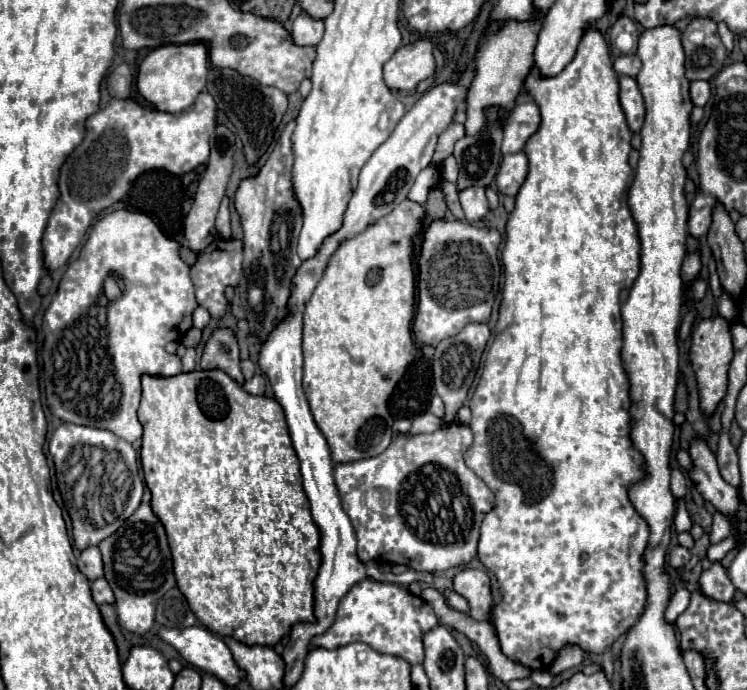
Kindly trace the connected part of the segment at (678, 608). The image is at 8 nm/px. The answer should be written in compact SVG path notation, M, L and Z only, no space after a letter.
M678 589L674 593L668 609L666 609L666 621L674 623L674 619L688 607L688 603L690 603L690 591L688 589Z

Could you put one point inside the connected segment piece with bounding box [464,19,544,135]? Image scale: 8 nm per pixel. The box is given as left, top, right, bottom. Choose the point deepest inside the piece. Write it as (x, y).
(504, 59)

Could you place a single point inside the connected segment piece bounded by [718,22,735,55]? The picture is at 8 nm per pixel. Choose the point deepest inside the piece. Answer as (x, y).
(727, 37)

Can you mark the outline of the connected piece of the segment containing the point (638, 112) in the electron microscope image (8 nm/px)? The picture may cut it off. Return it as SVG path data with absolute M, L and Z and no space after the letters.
M620 75L618 85L620 85L620 105L622 105L622 111L626 115L626 123L628 123L630 131L638 133L642 129L644 115L646 115L646 107L644 107L638 83L632 77Z

